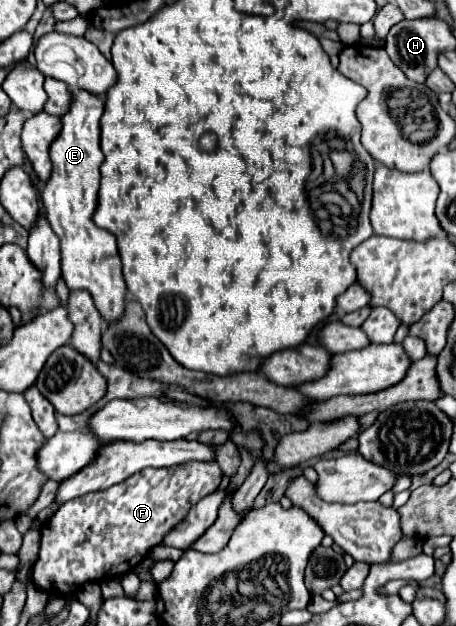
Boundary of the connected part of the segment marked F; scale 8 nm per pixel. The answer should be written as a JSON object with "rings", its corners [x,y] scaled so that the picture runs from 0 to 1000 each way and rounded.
{"rings":[[[414,735],[414,741],[388,741],[375,748],[318,748],[235,783],[200,786],[191,792],[143,802],[90,840],[90,879],[68,917],[72,933],[99,942],[107,952],[143,952],[191,930],[243,927],[252,920],[292,914],[296,904],[327,885],[327,879],[353,869],[357,859],[414,821],[414,812],[423,812],[423,805],[432,805],[445,792],[458,792],[458,786],[471,786],[480,773],[485,751],[471,735]]]}

